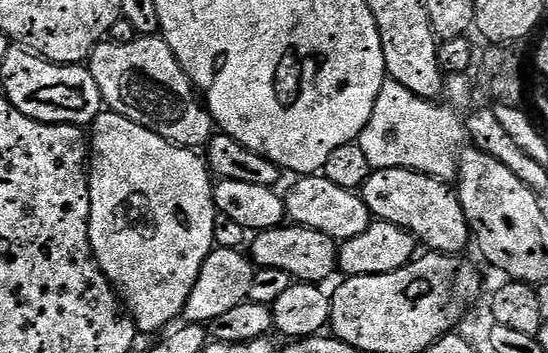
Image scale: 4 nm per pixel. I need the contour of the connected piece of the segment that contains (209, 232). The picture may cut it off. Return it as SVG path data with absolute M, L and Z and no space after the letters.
M99 113L92 122L88 140L90 245L94 248L94 258L110 284L117 289L139 334L161 334L182 317L202 264L215 248L214 228L220 214L215 208L212 174L207 162L203 158L201 161L195 150L164 139L148 127L128 119L125 113Z

